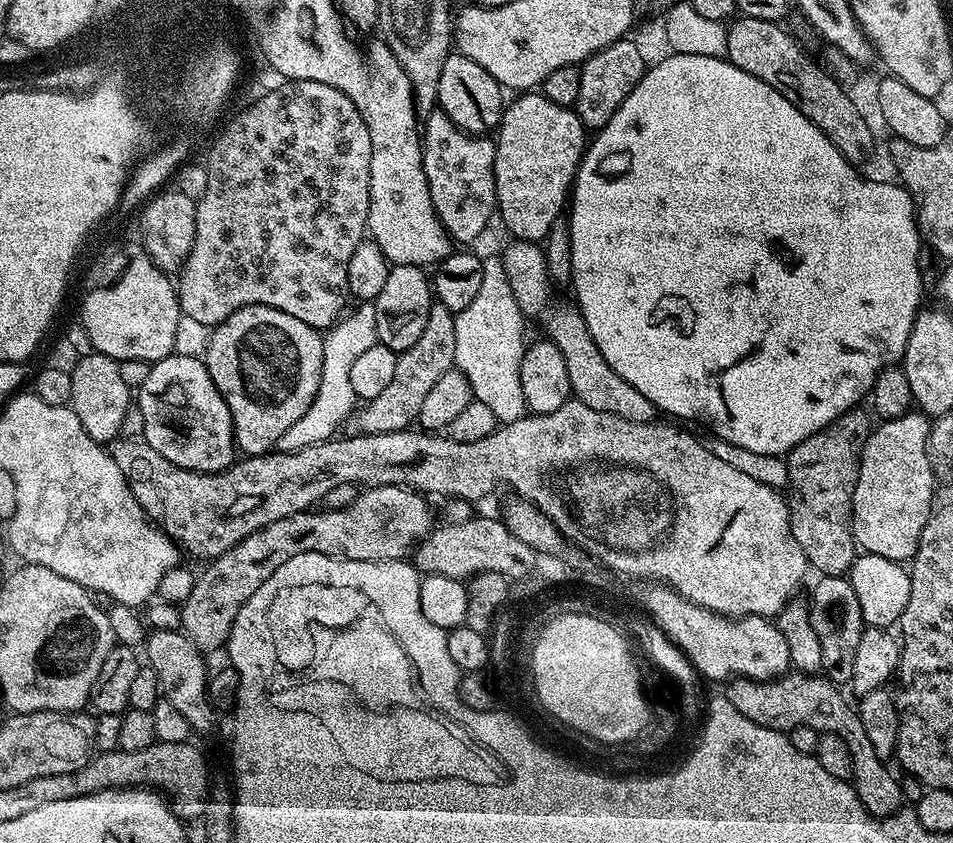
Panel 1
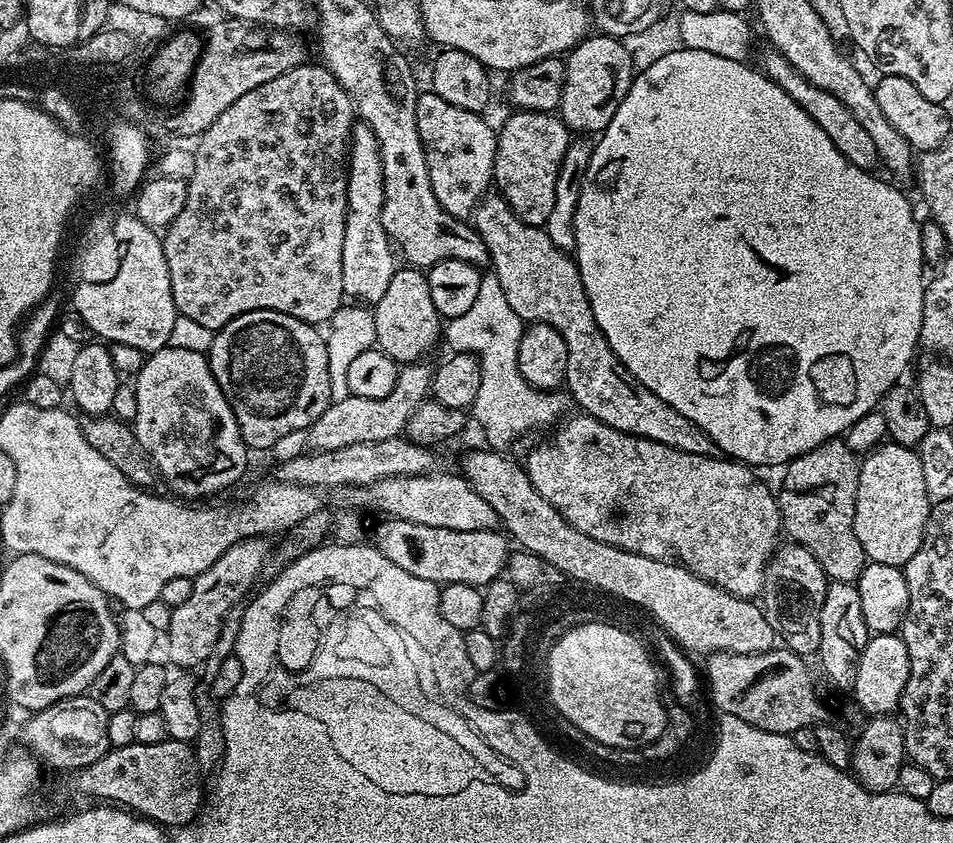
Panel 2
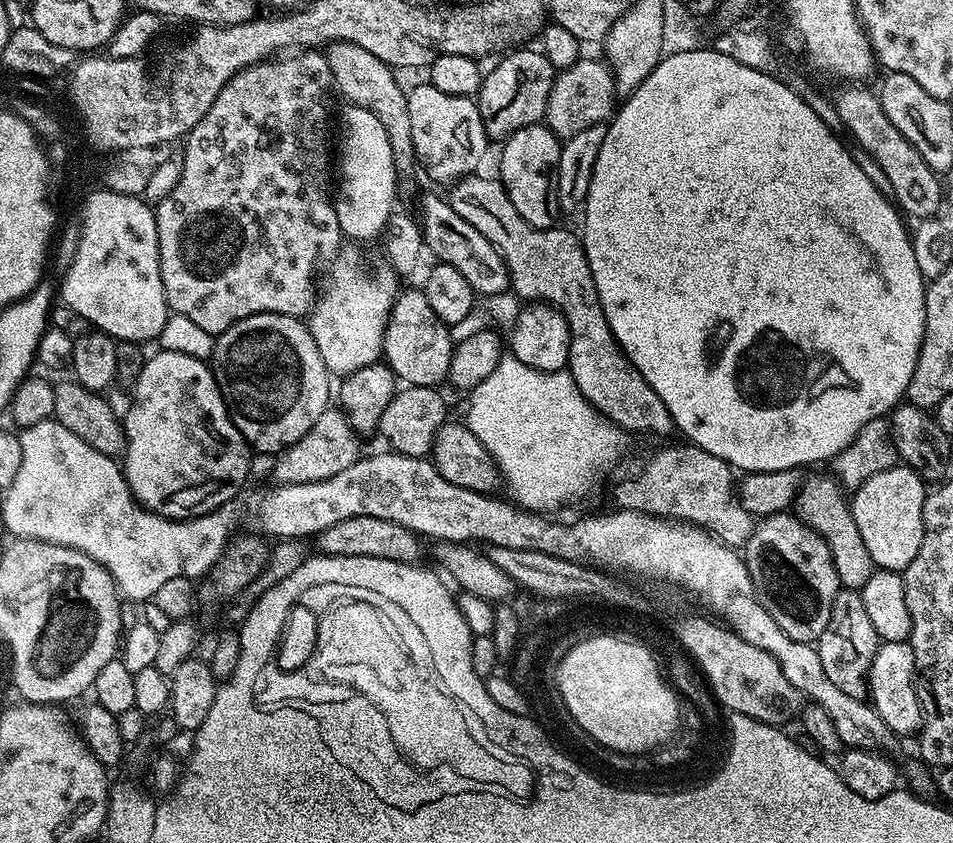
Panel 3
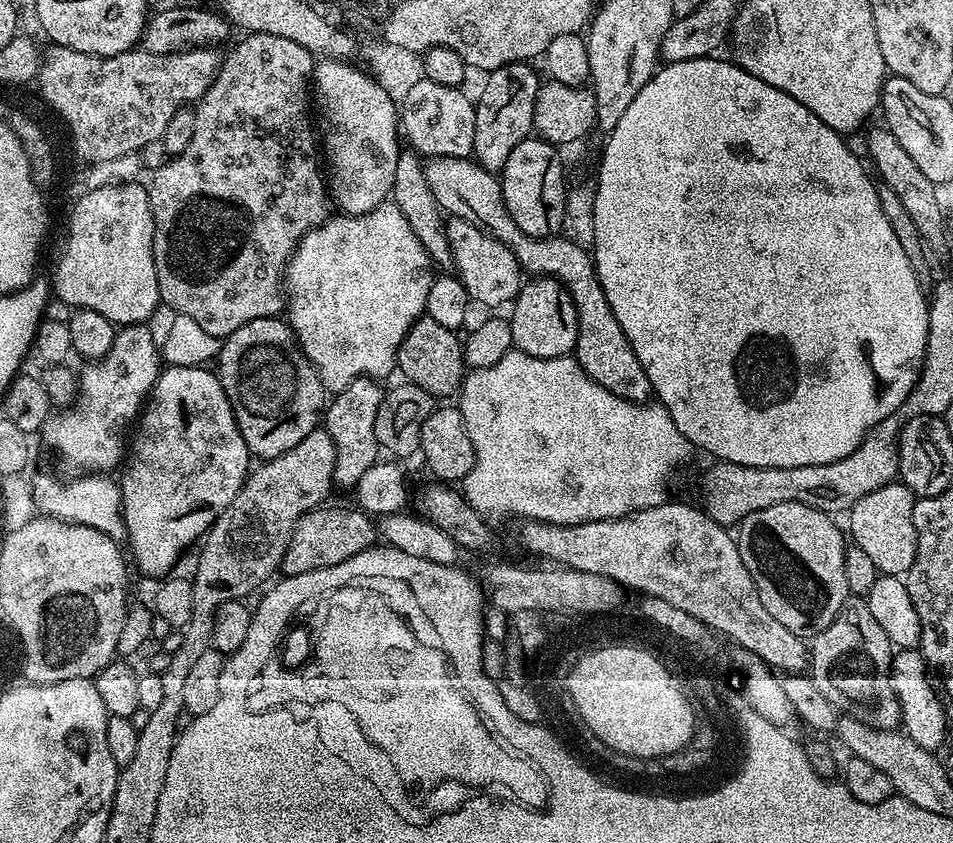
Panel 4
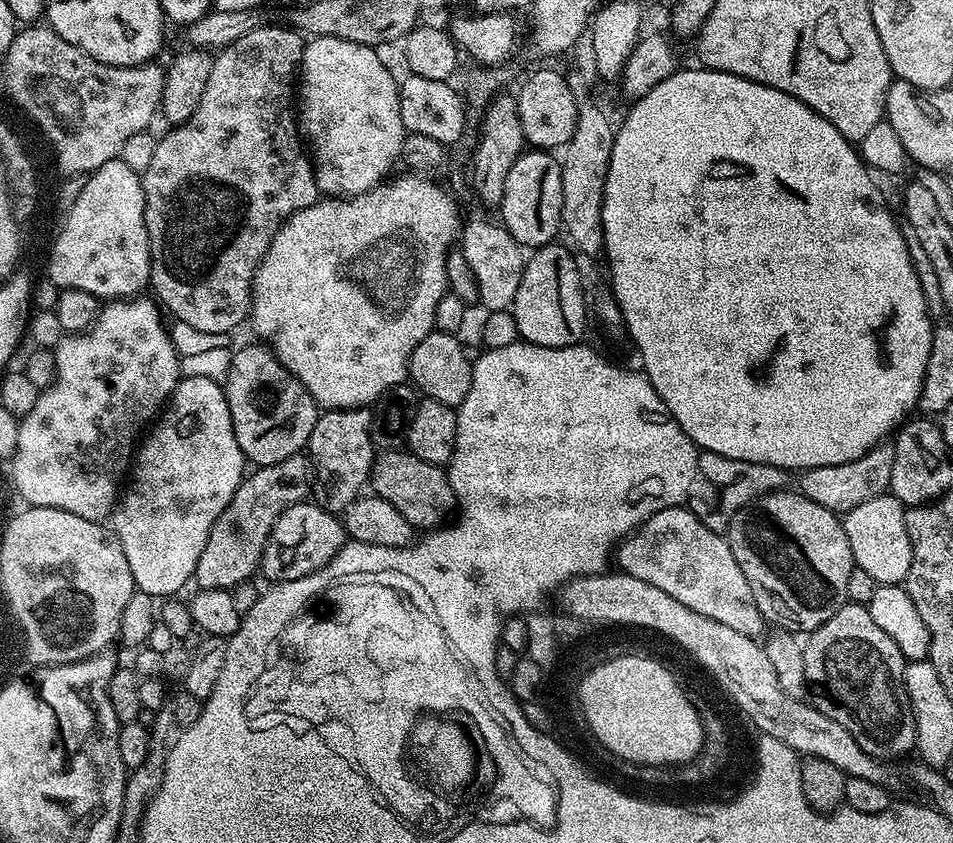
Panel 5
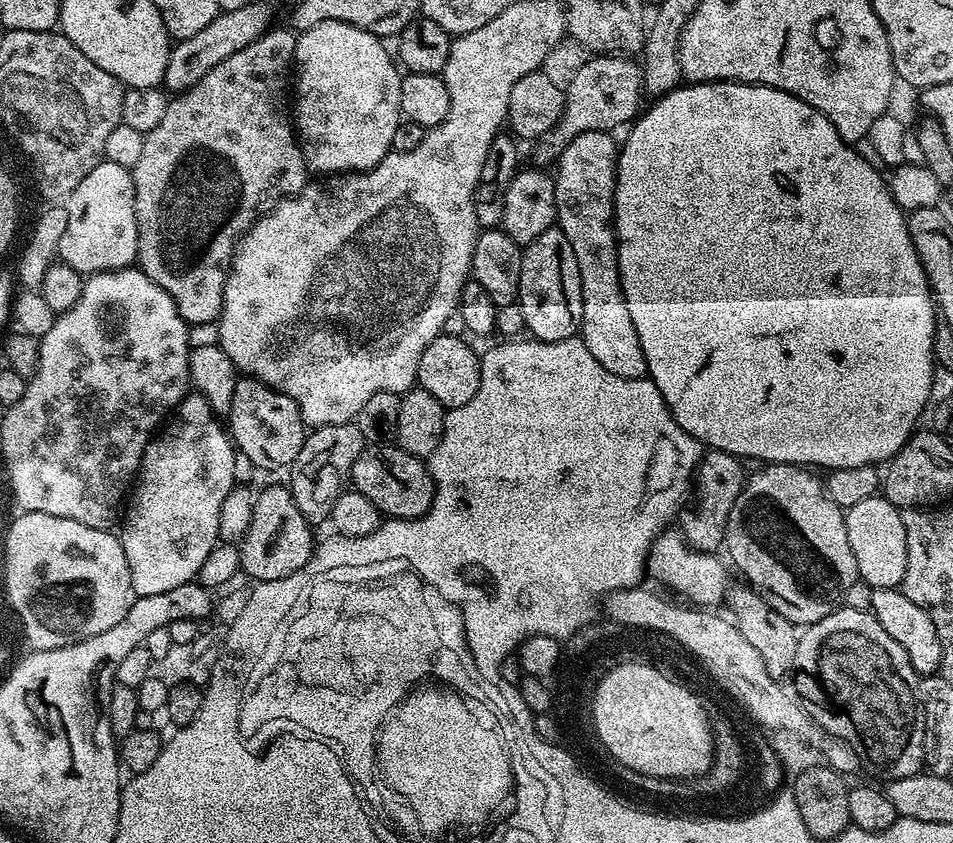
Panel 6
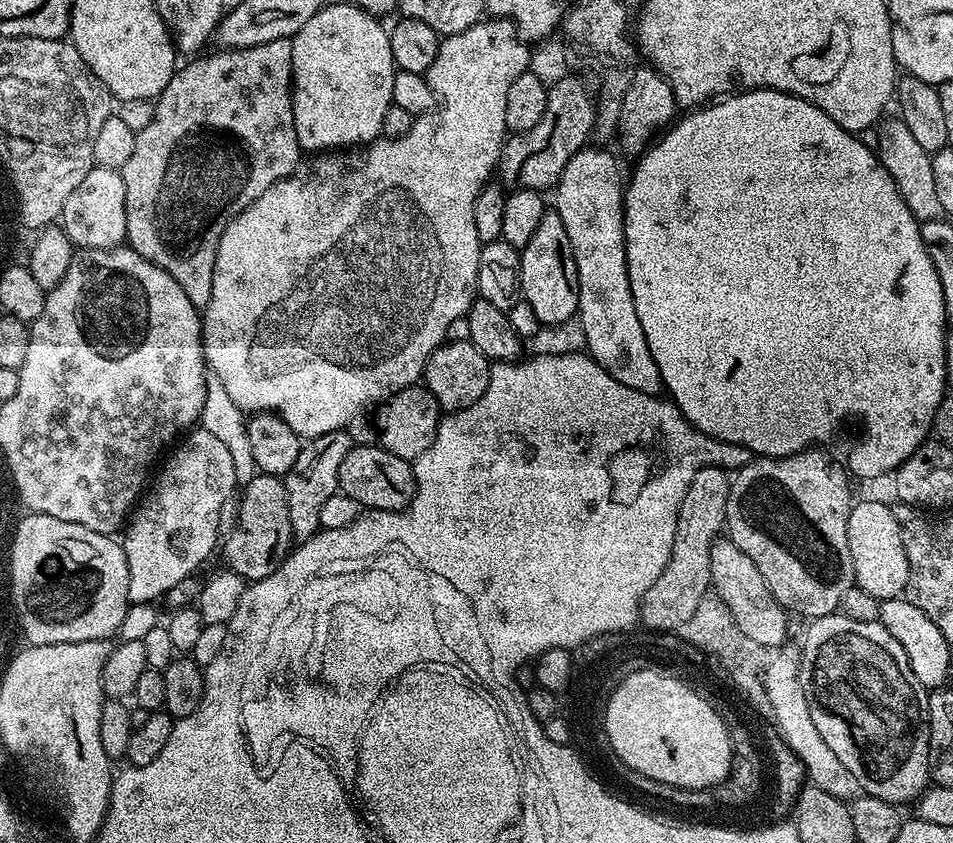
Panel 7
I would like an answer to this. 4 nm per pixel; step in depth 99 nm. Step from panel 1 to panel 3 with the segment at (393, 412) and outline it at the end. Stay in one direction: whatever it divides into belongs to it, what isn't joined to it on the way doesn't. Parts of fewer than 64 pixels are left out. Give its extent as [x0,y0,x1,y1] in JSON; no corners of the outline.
[273,406,361,484]

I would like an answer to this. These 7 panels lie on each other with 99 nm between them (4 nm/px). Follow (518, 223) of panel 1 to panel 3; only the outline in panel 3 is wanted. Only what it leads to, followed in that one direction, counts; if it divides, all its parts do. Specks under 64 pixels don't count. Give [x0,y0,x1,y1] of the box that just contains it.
[498,124,561,228]

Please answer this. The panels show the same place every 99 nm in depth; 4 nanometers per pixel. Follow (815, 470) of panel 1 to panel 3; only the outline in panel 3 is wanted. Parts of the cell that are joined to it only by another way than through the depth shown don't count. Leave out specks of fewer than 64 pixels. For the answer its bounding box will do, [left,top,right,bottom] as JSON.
[794,475,874,590]

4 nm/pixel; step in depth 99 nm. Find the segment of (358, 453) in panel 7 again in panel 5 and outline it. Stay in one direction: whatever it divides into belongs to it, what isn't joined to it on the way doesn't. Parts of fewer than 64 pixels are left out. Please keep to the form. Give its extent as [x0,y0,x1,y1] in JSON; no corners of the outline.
[370,450,456,530]

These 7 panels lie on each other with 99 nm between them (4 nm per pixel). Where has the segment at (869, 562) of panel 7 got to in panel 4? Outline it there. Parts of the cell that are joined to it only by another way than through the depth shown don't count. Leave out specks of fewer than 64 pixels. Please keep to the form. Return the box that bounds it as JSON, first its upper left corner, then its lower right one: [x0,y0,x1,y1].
[847,482,917,577]

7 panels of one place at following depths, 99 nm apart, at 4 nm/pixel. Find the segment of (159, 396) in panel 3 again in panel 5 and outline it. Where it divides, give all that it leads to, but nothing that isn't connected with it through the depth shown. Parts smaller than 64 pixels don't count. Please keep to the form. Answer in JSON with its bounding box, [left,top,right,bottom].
[110,376,246,598]

